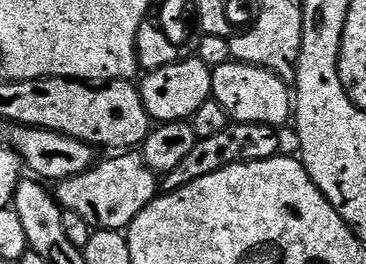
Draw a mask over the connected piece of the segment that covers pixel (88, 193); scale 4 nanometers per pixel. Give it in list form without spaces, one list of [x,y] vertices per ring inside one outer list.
[[[119,152],[107,159],[96,161],[91,169],[72,178],[62,179],[54,187],[55,201],[85,220],[93,228],[126,231],[132,220],[160,193],[160,179],[145,164],[142,153]]]

